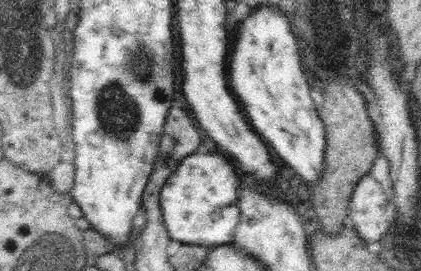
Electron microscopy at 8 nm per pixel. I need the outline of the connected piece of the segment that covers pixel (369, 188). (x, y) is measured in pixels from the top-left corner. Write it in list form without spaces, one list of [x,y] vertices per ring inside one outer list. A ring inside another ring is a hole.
[[[364,174],[353,190],[347,208],[348,223],[358,231],[363,242],[379,242],[388,232],[391,207],[380,183],[370,174]]]

